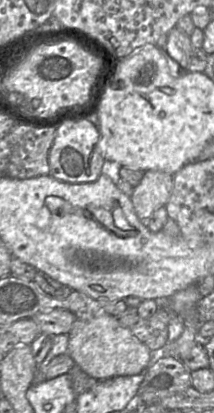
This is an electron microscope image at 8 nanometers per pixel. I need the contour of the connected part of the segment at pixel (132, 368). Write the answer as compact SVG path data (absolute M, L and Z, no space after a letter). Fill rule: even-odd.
M80 315L68 334L68 355L83 372L97 380L117 376L133 376L145 372L151 365L153 352L132 332L122 326L117 317Z

